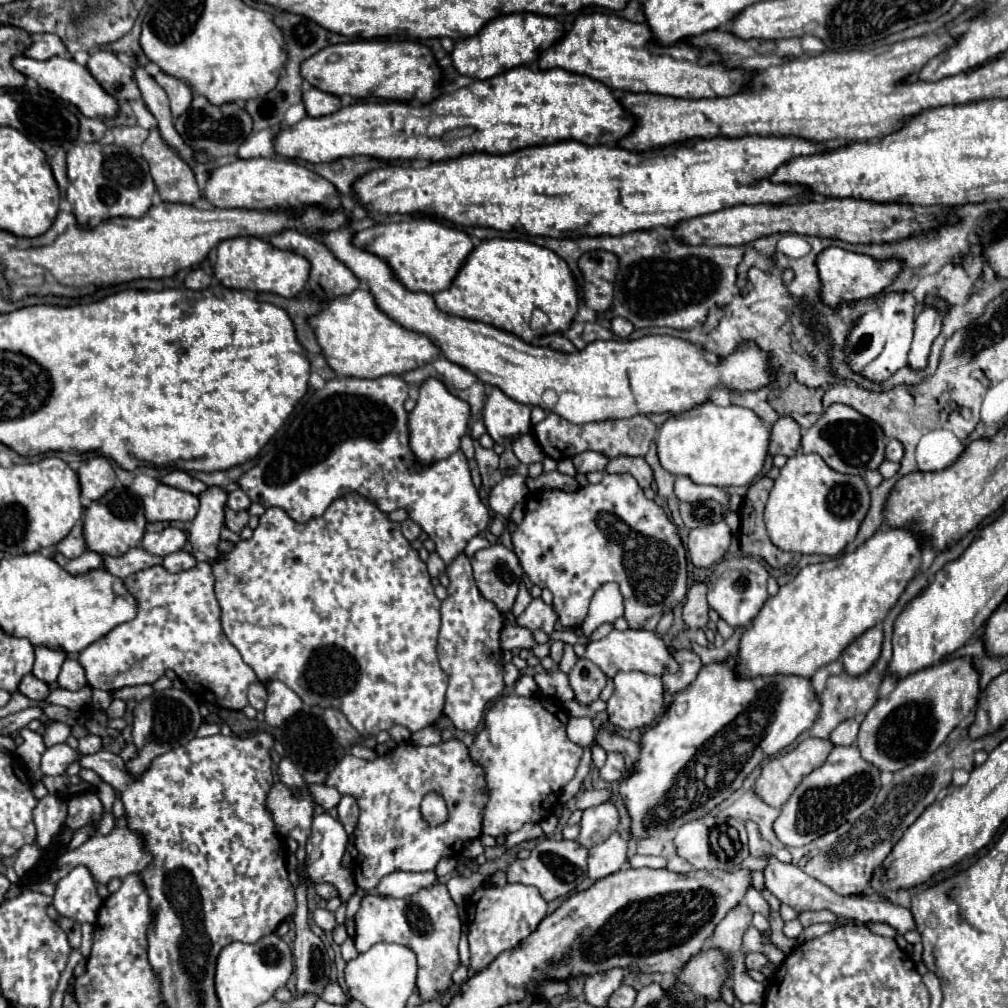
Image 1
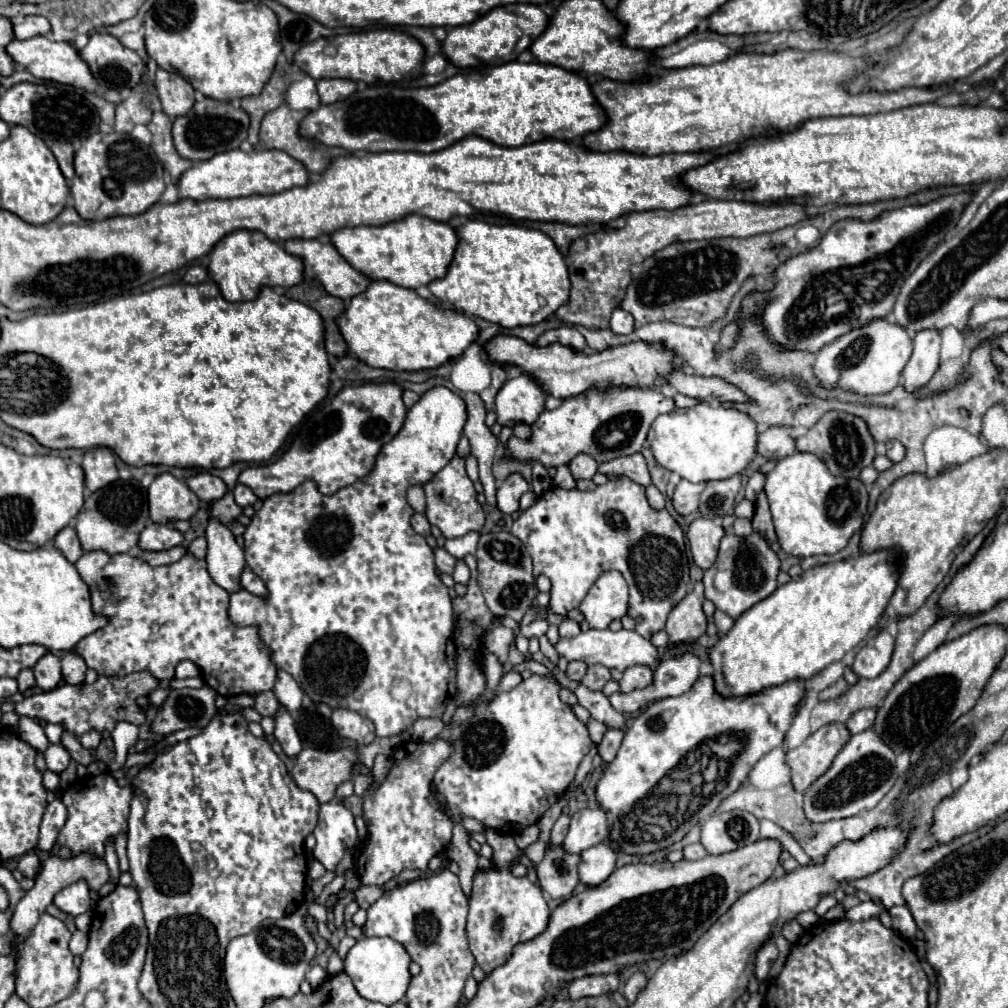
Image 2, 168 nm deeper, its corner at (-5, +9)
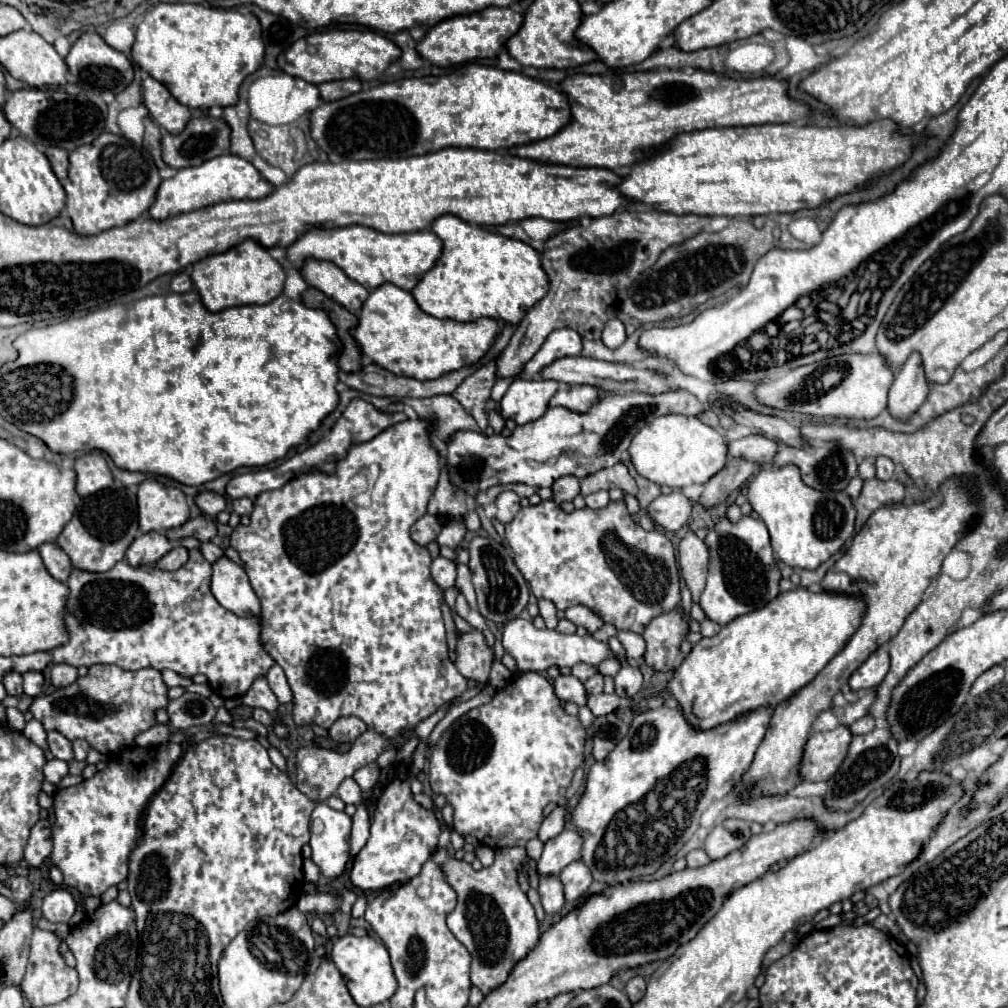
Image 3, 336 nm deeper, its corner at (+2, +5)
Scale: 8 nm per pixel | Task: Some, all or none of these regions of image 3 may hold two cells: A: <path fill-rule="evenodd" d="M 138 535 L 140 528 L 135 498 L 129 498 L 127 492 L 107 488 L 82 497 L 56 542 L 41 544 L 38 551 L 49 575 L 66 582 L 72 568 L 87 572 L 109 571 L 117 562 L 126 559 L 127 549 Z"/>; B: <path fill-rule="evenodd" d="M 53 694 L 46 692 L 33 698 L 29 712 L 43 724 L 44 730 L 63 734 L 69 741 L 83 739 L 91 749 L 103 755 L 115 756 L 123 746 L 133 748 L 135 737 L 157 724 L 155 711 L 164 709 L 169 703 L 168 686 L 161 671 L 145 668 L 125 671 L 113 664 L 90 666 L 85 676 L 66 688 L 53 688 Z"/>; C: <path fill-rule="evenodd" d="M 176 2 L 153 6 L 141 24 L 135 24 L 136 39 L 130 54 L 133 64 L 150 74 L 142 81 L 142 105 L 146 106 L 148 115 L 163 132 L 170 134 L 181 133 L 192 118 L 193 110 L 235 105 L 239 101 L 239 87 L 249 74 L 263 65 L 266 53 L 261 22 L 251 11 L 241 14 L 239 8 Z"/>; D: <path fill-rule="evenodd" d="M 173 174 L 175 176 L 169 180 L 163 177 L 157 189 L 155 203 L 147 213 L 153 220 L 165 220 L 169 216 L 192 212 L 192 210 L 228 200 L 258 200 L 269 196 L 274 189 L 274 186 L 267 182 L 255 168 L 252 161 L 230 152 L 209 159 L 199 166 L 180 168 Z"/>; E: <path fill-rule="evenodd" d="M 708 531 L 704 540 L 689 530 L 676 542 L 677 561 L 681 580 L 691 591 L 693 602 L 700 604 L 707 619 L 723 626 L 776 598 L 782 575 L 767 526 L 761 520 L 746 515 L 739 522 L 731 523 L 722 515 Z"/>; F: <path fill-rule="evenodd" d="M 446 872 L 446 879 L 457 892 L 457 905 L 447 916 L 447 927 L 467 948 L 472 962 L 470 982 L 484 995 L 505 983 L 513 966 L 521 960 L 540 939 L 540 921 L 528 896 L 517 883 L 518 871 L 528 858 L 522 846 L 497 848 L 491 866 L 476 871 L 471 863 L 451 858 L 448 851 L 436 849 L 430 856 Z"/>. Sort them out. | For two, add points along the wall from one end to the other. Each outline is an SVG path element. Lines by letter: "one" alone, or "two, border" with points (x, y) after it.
A: two, border (56, 542), (68, 556), (74, 567)
B: one
C: two, border (150, 77), (159, 81), (178, 101), (192, 110)
D: one
E: two, border (704, 540), (709, 556), (705, 585), (698, 601)
F: one

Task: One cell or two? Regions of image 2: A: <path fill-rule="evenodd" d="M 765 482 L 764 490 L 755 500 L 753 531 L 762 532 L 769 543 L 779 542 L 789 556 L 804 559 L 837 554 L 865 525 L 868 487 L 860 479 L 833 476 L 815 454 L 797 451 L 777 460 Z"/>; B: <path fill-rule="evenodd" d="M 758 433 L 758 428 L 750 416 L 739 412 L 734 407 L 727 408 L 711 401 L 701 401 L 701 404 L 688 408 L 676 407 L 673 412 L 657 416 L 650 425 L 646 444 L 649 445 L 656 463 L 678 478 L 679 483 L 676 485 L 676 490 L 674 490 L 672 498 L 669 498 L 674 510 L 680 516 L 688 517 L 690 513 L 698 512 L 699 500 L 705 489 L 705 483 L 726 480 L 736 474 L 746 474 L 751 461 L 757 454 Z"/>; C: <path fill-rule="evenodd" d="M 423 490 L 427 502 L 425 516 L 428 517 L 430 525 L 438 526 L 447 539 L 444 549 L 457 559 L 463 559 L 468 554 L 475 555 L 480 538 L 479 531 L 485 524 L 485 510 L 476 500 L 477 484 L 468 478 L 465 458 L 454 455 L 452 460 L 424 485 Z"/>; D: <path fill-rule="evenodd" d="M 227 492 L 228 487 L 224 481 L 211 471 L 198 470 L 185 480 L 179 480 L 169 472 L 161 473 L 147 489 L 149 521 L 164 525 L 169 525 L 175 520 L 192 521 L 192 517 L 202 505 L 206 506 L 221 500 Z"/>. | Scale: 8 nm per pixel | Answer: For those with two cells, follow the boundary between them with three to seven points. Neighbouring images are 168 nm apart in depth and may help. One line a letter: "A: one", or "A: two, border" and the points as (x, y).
A: two, border (763, 490), (768, 502), (777, 541)
B: two, border (678, 479), (683, 478), (693, 482), (702, 481), (704, 483)
C: two, border (478, 532), (474, 530), (468, 531), (463, 535), (447, 539)
D: two, border (185, 480), (185, 484), (202, 504)

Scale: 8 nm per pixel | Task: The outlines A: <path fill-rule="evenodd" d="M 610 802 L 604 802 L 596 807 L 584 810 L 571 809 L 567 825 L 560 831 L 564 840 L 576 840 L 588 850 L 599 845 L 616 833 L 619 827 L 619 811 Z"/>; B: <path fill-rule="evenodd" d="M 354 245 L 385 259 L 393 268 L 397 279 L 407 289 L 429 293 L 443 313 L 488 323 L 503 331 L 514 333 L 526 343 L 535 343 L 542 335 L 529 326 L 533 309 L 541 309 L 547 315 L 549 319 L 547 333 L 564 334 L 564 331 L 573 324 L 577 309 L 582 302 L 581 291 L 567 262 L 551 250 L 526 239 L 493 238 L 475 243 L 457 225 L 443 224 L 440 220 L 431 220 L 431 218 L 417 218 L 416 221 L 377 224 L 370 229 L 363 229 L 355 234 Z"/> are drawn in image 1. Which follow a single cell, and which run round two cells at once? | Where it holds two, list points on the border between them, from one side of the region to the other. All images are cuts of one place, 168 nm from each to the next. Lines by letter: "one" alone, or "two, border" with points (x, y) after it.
A: two, border (582, 810), (580, 831), (576, 840)
B: two, border (476, 243), (450, 285), (431, 295)

